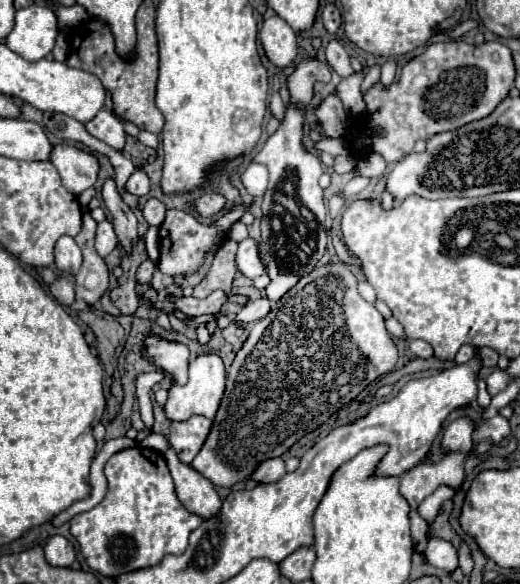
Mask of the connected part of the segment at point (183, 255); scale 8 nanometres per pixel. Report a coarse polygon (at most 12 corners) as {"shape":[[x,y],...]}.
{"shape":[[232,205],[210,225],[168,209],[160,225],[158,269],[194,275],[216,239],[248,211]]}

